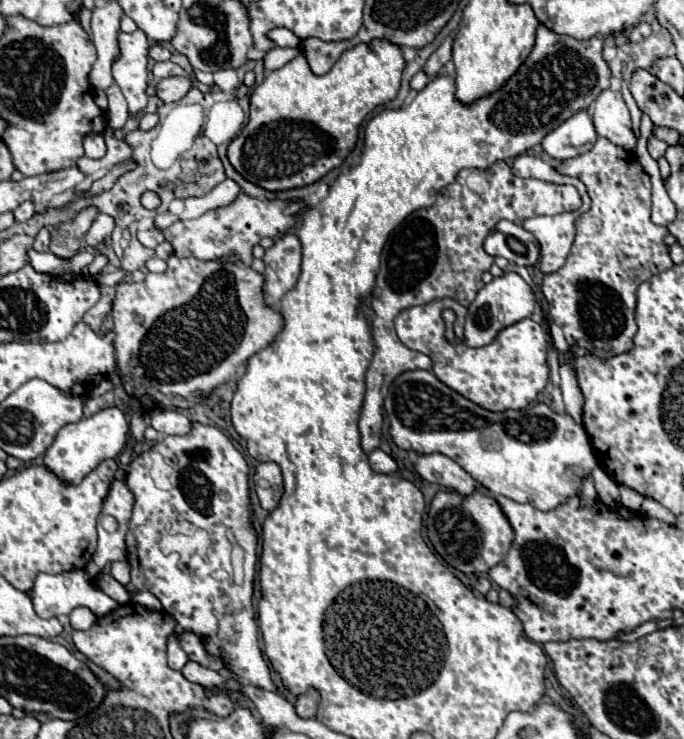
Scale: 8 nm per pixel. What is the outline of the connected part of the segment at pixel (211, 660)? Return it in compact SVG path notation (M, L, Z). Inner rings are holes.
M191 631L184 632L180 637L180 646L188 654L189 659L209 667L209 669L223 669L223 663L217 657L211 657L205 651L205 645L201 643L201 637L195 637L195 633Z

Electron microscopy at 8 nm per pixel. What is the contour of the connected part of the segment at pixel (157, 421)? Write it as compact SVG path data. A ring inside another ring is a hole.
M153 409L151 411L151 427L155 427L161 433L173 433L173 435L187 435L191 431L191 421L175 409Z

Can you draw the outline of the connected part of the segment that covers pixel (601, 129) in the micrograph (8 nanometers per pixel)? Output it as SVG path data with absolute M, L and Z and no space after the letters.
M605 89L591 109L591 119L597 135L609 139L615 145L621 145L627 151L635 149L637 139L631 131L629 109L619 91Z

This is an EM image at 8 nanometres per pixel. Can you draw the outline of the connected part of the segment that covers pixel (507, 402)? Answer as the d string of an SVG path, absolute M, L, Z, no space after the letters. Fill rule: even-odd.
M439 299L421 307L405 309L395 319L395 329L403 345L413 351L425 353L433 361L433 375L459 395L465 395L469 401L485 407L487 411L505 411L505 409L525 409L531 405L543 387L549 381L547 367L547 333L533 319L521 319L497 333L491 345L471 349L463 343L463 323L467 309L453 299ZM443 309L455 311L455 335L461 343L451 345L445 341L445 321L441 317Z

